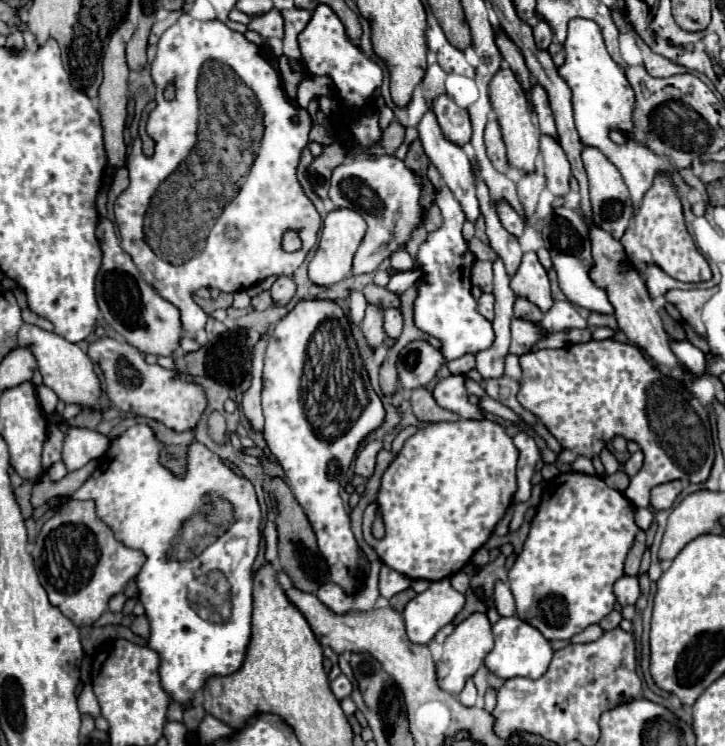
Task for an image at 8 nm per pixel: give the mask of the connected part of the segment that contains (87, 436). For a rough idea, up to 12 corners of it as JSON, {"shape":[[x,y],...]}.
{"shape":[[87,428],[65,432],[63,464],[69,472],[97,460],[109,438]]}

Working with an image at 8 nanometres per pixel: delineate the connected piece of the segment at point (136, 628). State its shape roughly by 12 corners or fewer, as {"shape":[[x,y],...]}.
{"shape":[[147,616],[133,620],[131,630],[141,638],[151,634]]}

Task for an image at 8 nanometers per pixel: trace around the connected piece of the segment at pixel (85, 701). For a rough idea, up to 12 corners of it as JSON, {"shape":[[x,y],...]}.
{"shape":[[85,684],[77,706],[81,714],[97,718],[99,702],[91,684]]}

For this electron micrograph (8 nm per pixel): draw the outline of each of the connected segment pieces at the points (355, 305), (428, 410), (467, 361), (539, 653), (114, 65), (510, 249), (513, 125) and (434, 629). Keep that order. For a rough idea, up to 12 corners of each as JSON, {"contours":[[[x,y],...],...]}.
{"contours":[[[347,290],[351,322],[359,324],[367,308],[365,296]],[[425,388],[411,392],[411,408],[421,422],[451,422],[457,414],[441,408]],[[473,354],[447,362],[451,374],[467,374],[475,368]],[[517,616],[493,624],[485,656],[503,680],[541,678],[553,658],[549,640]],[[127,20],[103,58],[99,112],[111,168],[125,166]],[[477,178],[477,198],[491,248],[513,276],[523,250],[491,206],[489,190]],[[509,68],[489,100],[509,168],[535,170],[539,138],[529,100]],[[447,578],[403,610],[409,640],[429,644],[465,596]]]}

